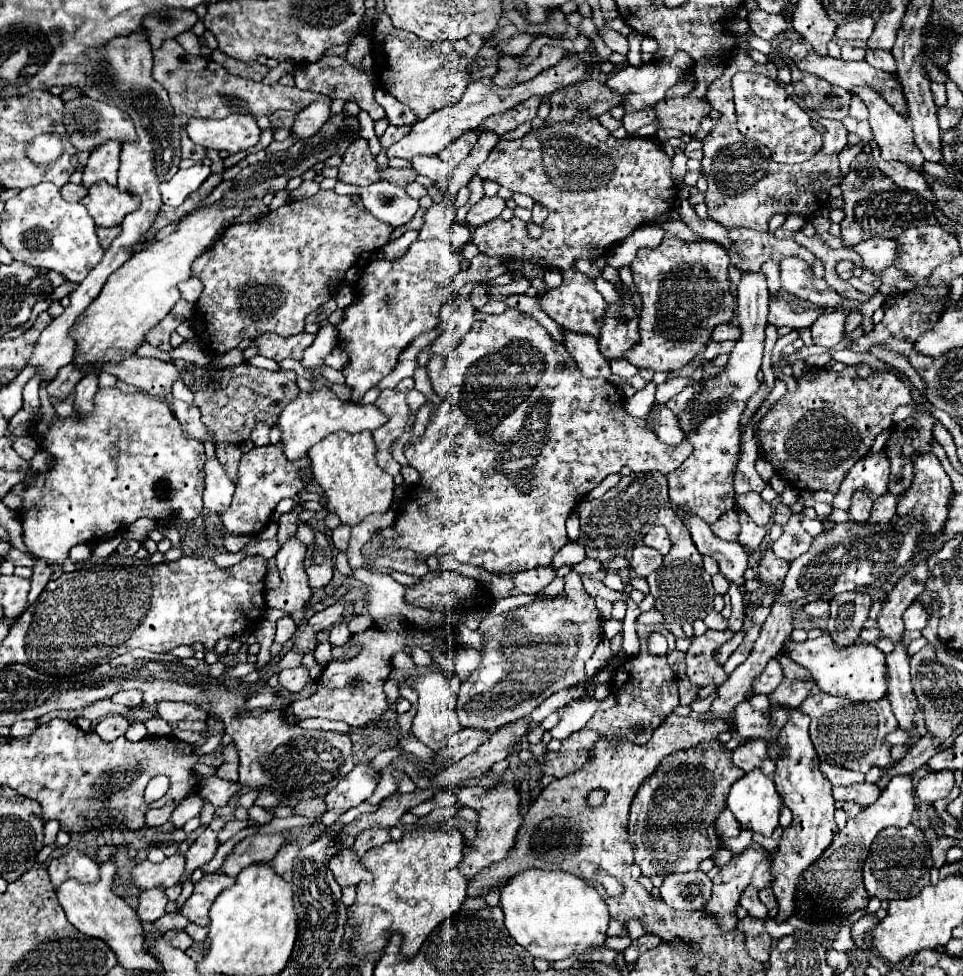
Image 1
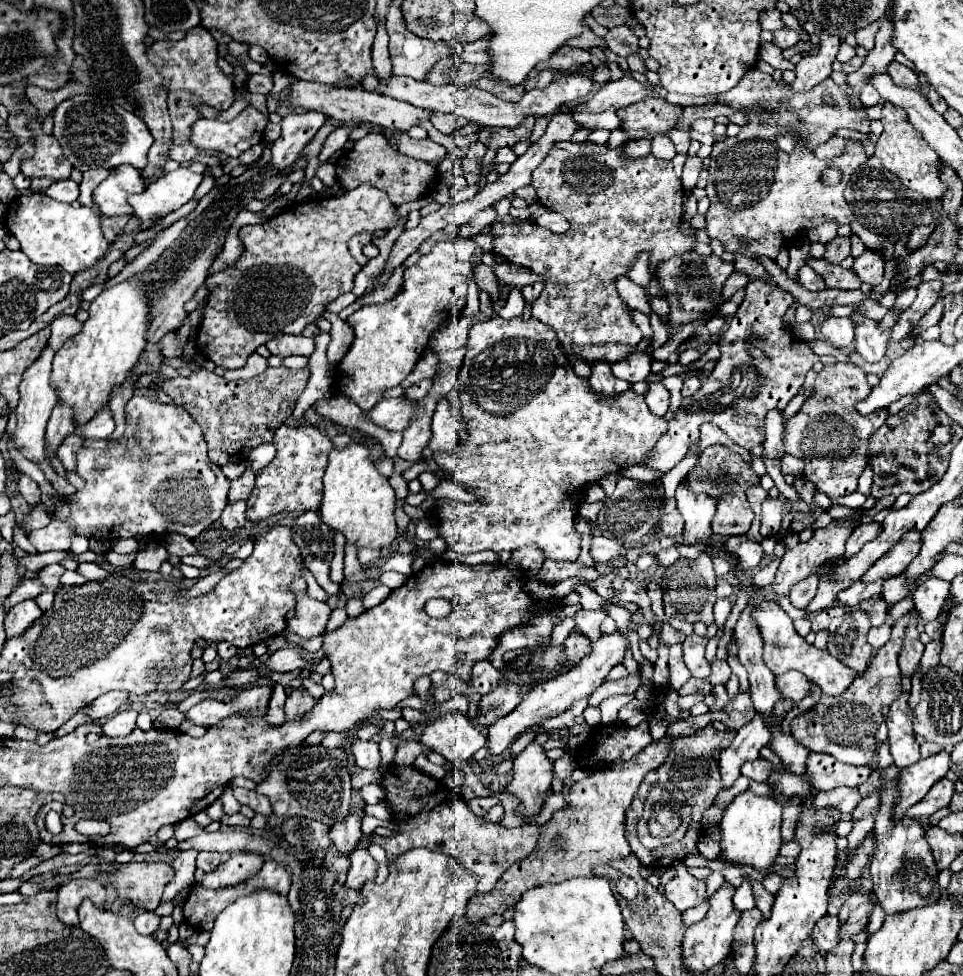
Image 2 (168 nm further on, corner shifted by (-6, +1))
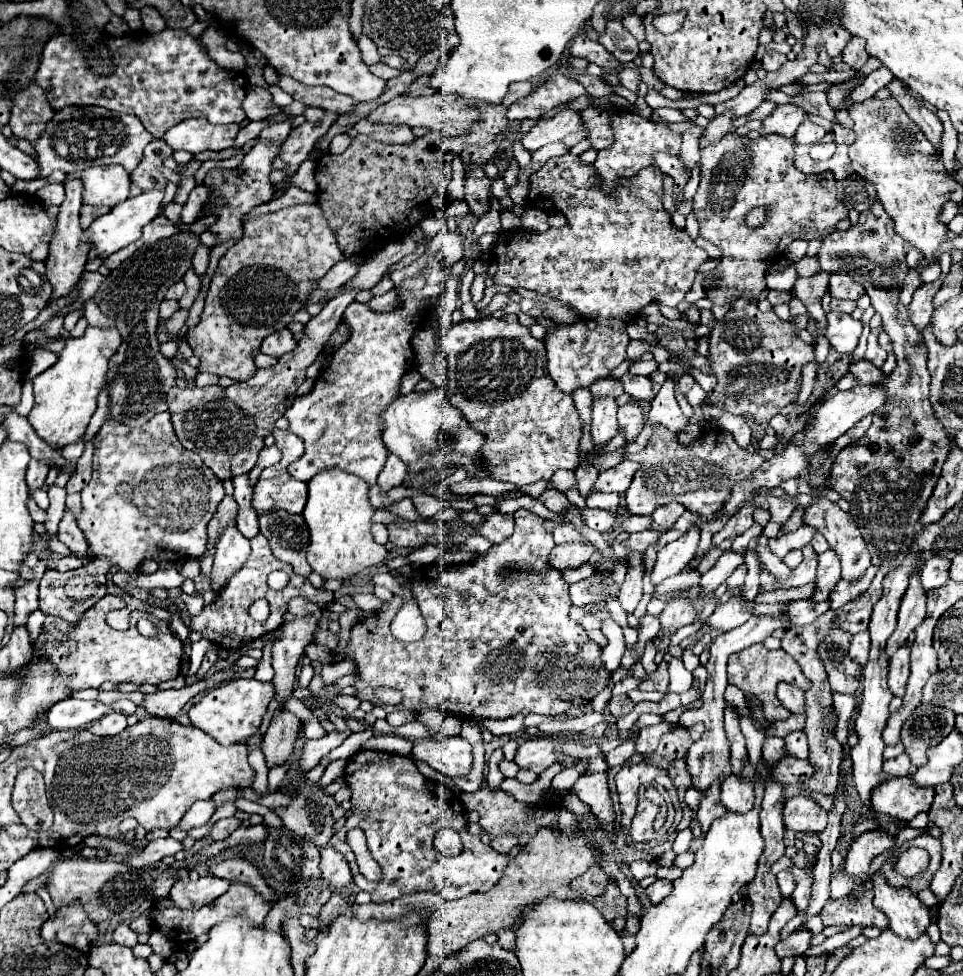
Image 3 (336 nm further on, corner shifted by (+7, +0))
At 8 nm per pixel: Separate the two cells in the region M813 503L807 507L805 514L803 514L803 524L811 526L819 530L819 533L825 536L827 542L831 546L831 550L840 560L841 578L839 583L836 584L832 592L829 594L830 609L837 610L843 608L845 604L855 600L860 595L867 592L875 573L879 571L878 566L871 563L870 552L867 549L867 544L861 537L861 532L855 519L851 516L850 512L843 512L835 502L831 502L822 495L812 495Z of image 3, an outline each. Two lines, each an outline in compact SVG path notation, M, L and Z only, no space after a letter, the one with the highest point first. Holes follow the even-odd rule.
M812 495L813 503L807 507L805 514L803 514L803 524L811 526L819 530L819 533L825 536L827 542L831 546L831 550L840 560L841 578L849 581L858 580L867 569L873 564L871 563L870 552L867 549L867 544L861 537L861 532L855 519L850 512L843 512L835 502L831 502L822 495Z
M872 564L858 580L839 580L839 583L836 584L829 594L830 609L837 610L843 608L851 600L855 600L864 592L867 592L875 573L878 571L879 567Z

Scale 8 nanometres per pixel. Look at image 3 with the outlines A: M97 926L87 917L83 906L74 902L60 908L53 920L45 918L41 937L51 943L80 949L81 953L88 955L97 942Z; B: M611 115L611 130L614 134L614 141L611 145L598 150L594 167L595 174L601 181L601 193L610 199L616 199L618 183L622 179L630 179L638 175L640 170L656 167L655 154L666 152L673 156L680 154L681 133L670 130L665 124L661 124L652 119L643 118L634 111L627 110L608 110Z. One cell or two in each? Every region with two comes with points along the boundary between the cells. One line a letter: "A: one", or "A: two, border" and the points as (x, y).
A: one
B: one

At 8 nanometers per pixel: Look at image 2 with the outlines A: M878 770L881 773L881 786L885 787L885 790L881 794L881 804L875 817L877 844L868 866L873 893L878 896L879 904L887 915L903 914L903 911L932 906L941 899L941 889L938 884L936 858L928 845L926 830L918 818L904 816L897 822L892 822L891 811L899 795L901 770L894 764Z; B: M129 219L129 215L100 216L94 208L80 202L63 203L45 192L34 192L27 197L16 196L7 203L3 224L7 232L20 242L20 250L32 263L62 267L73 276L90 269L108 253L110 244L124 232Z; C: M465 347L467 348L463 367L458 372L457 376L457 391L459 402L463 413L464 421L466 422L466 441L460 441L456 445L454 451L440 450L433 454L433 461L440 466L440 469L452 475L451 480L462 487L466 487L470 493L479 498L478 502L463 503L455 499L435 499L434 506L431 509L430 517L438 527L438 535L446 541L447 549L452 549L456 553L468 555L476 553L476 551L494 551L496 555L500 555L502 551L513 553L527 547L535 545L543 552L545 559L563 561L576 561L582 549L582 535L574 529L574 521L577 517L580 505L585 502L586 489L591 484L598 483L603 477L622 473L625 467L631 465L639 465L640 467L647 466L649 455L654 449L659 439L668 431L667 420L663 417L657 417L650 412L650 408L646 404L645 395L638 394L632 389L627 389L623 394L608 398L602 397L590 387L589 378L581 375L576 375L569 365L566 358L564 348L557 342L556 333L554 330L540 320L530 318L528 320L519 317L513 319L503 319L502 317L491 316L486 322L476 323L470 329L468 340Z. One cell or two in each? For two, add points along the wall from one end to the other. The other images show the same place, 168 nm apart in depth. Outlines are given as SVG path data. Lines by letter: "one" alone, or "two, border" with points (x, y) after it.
A: one
B: two, border (100, 216), (99, 225), (101, 233), (109, 244)
C: one

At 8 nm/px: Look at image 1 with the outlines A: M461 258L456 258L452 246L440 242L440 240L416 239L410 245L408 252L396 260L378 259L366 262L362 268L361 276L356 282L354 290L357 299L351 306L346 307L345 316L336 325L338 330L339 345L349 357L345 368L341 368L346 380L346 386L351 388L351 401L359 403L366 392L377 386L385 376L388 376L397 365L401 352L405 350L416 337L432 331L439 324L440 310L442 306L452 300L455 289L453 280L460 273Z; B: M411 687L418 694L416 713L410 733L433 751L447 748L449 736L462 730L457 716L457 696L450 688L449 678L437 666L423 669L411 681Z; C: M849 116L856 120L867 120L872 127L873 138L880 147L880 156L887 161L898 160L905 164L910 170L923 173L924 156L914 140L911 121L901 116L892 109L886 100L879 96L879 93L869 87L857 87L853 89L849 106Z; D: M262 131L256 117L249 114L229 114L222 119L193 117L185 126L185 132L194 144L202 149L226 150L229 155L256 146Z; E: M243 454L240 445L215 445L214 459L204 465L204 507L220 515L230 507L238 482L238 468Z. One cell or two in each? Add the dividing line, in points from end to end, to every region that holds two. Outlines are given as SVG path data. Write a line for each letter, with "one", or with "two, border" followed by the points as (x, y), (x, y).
A: one
B: one
C: two, border (852, 94), (855, 93), (863, 101), (868, 110), (868, 118)
D: one
E: two, border (214, 457), (222, 466), (228, 478), (235, 484)

